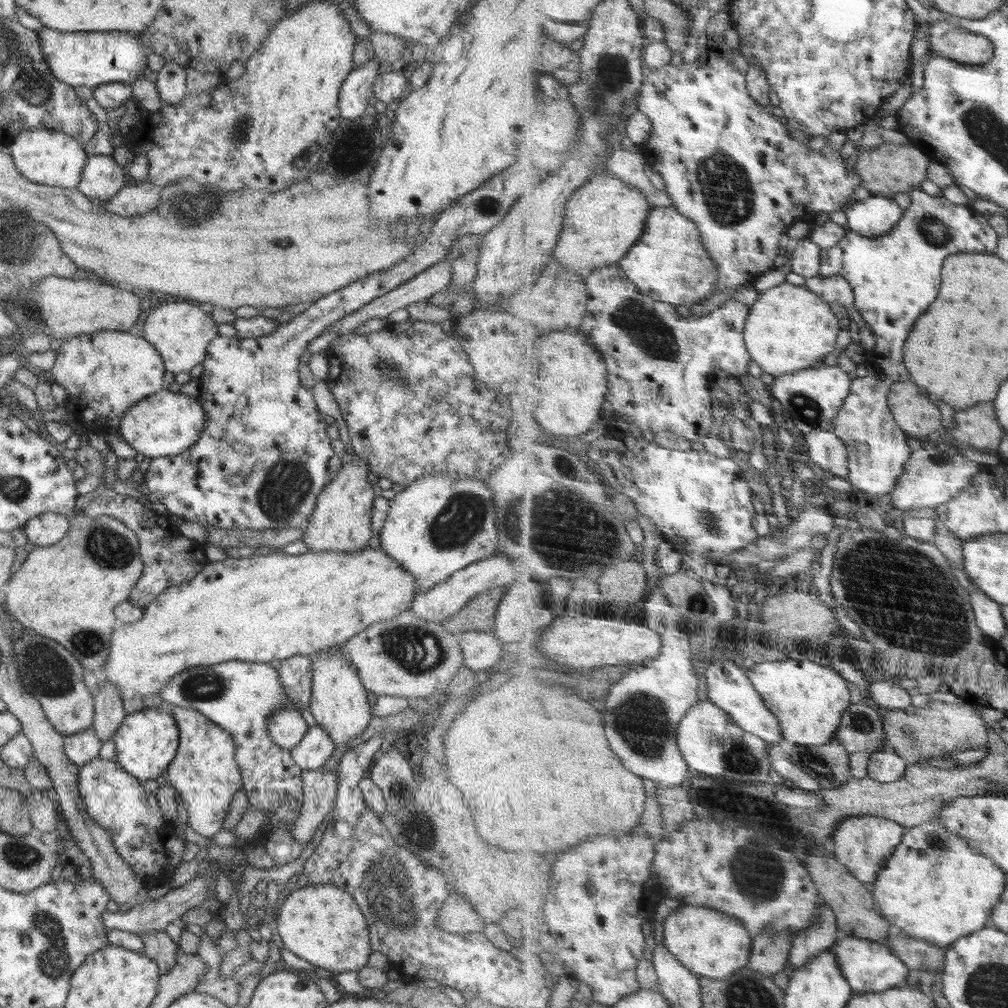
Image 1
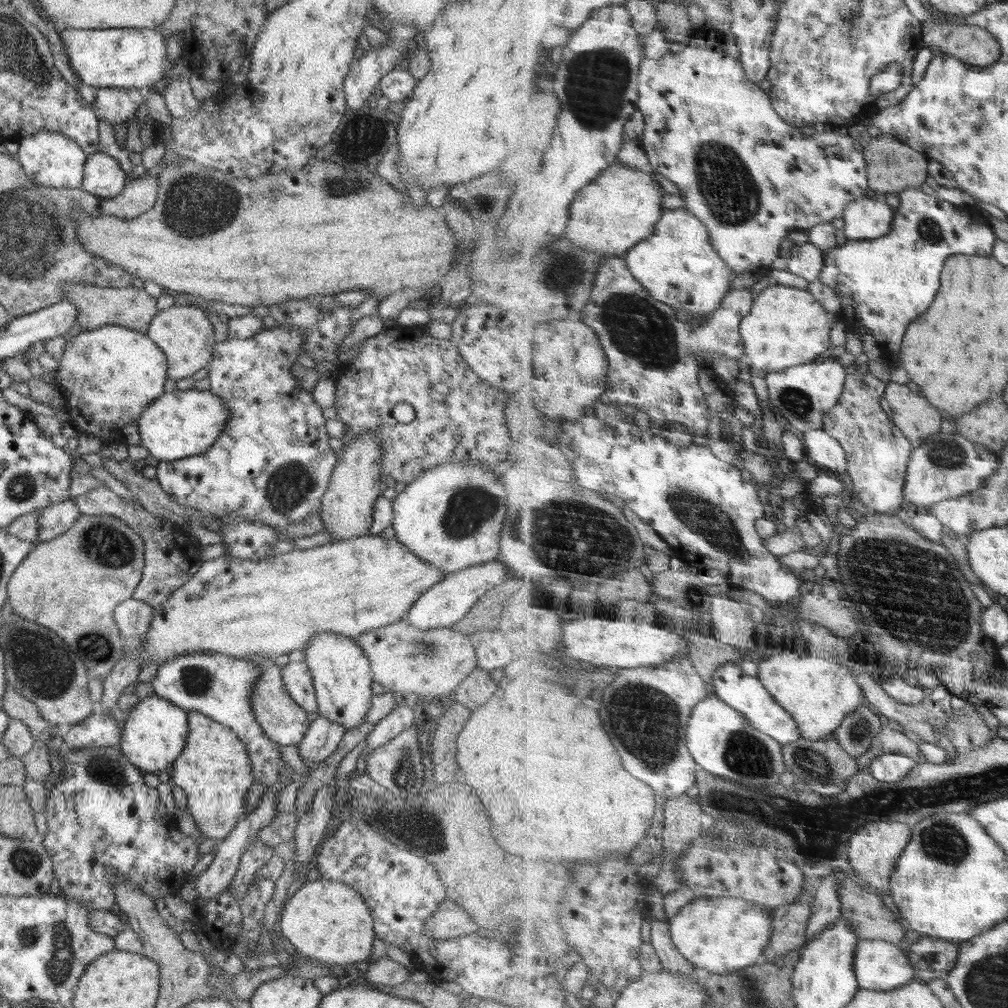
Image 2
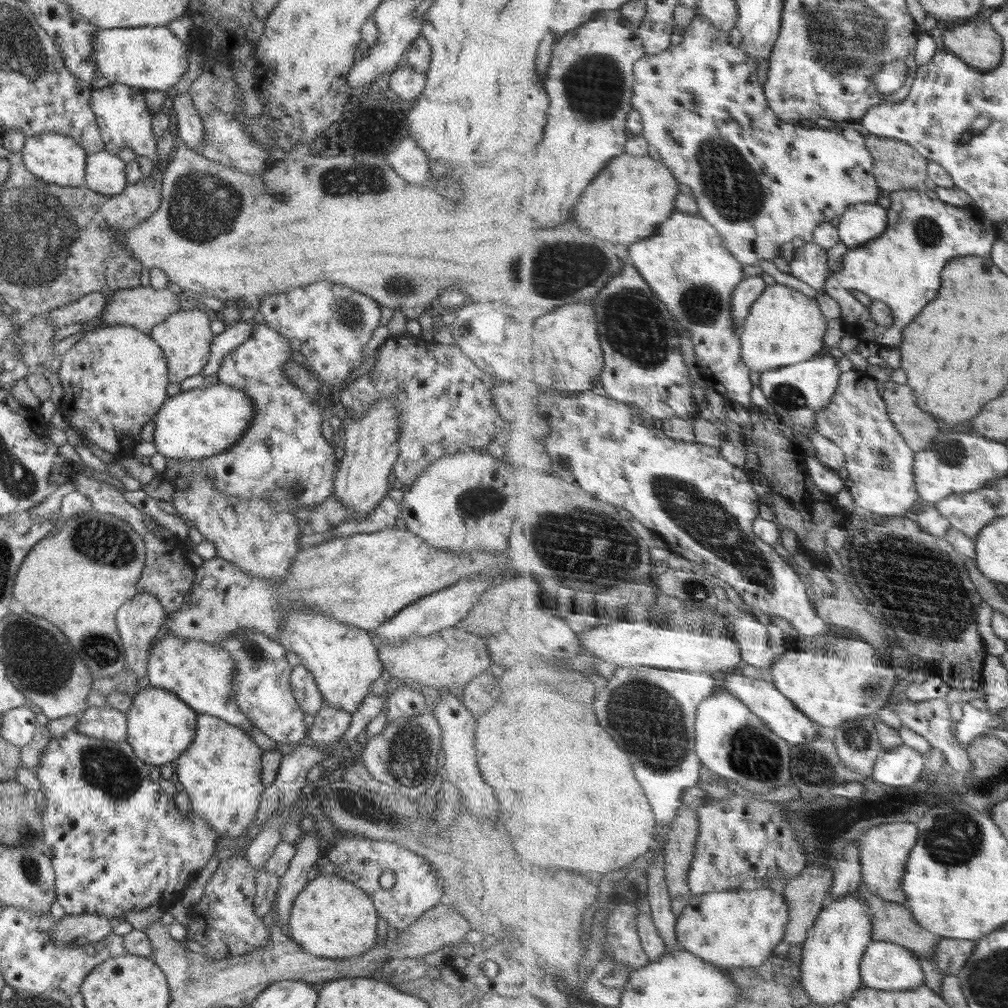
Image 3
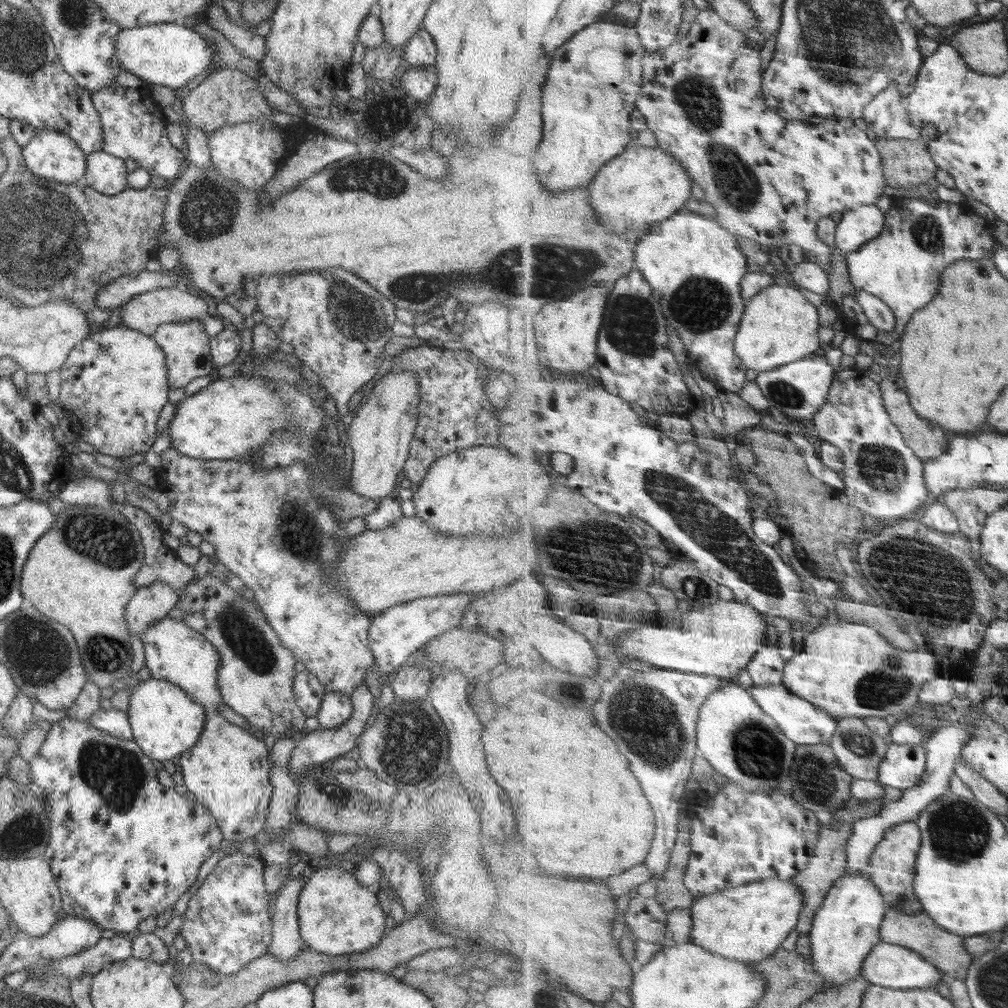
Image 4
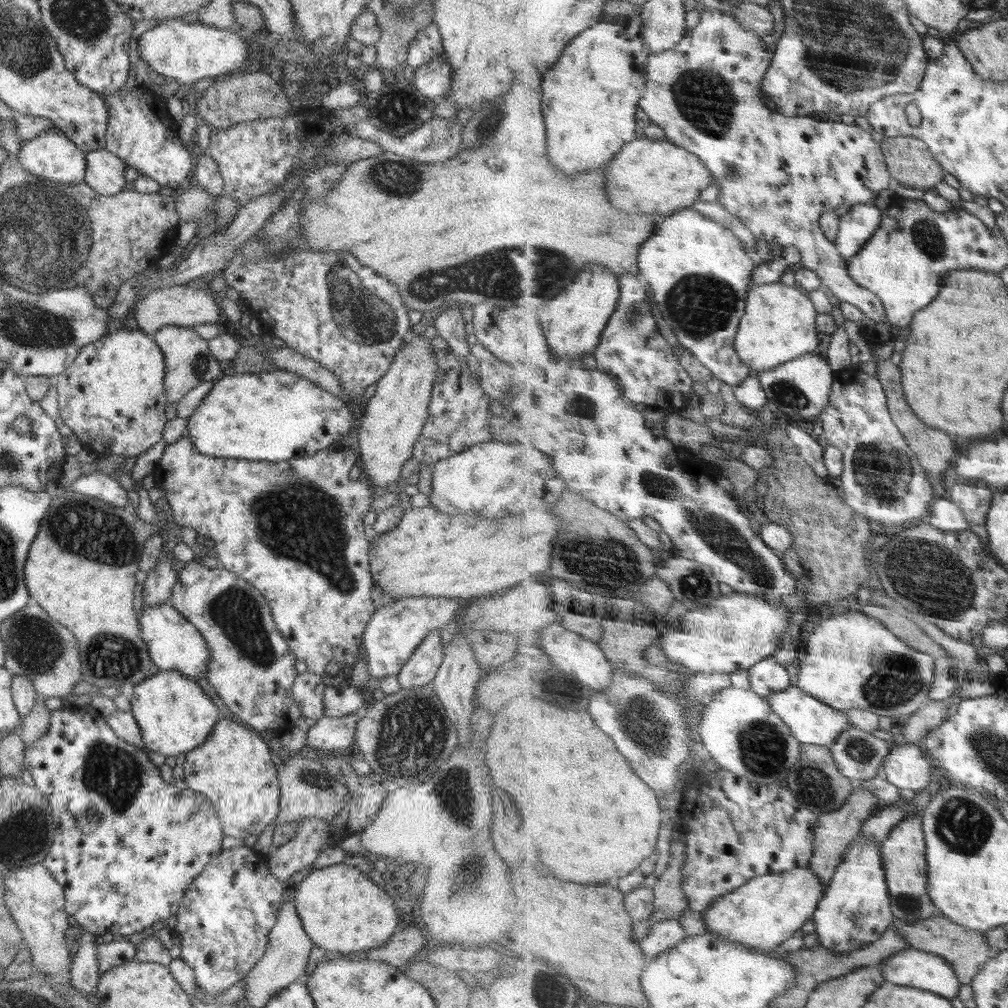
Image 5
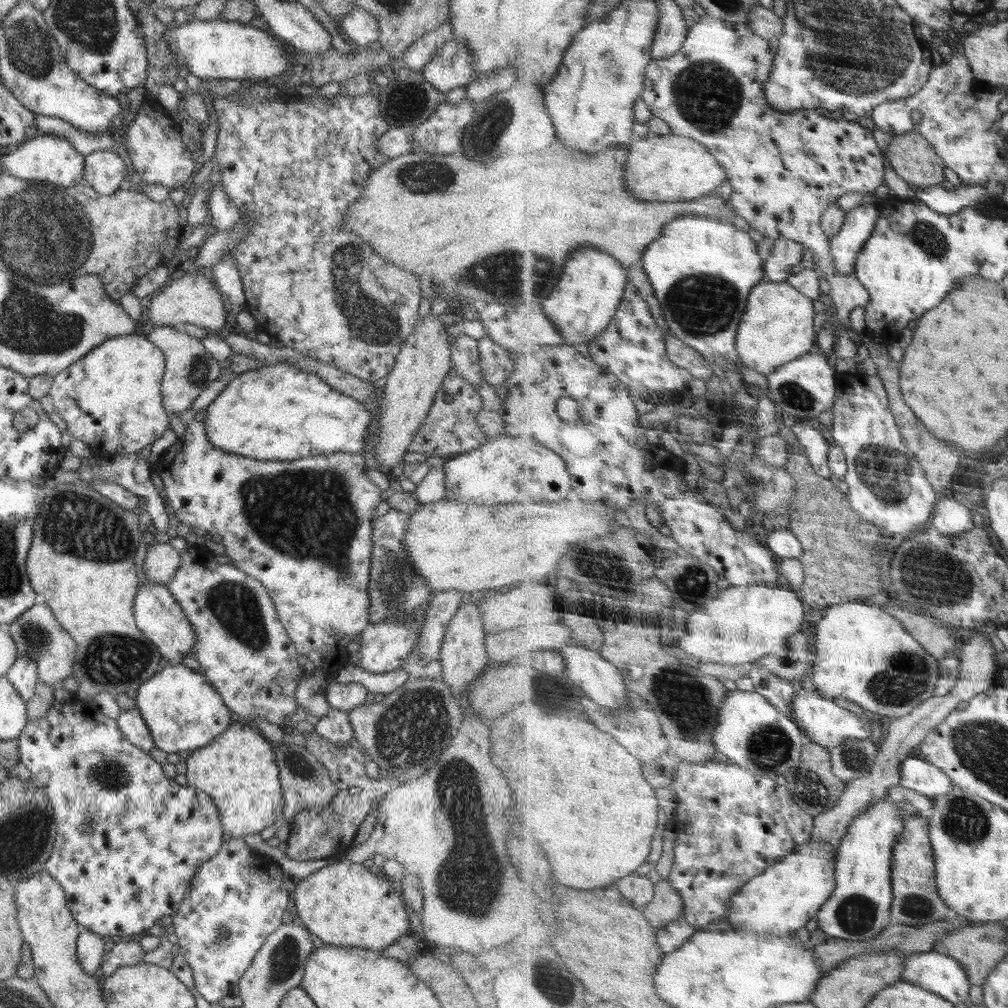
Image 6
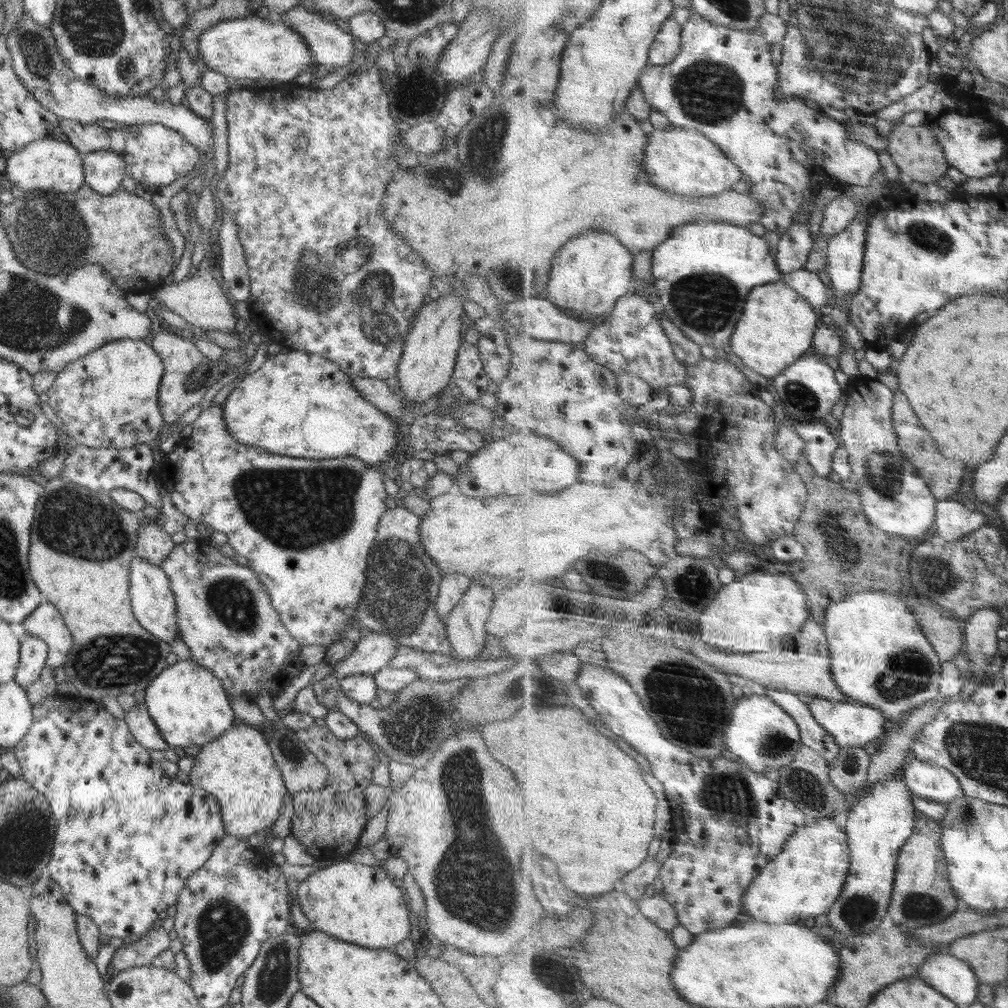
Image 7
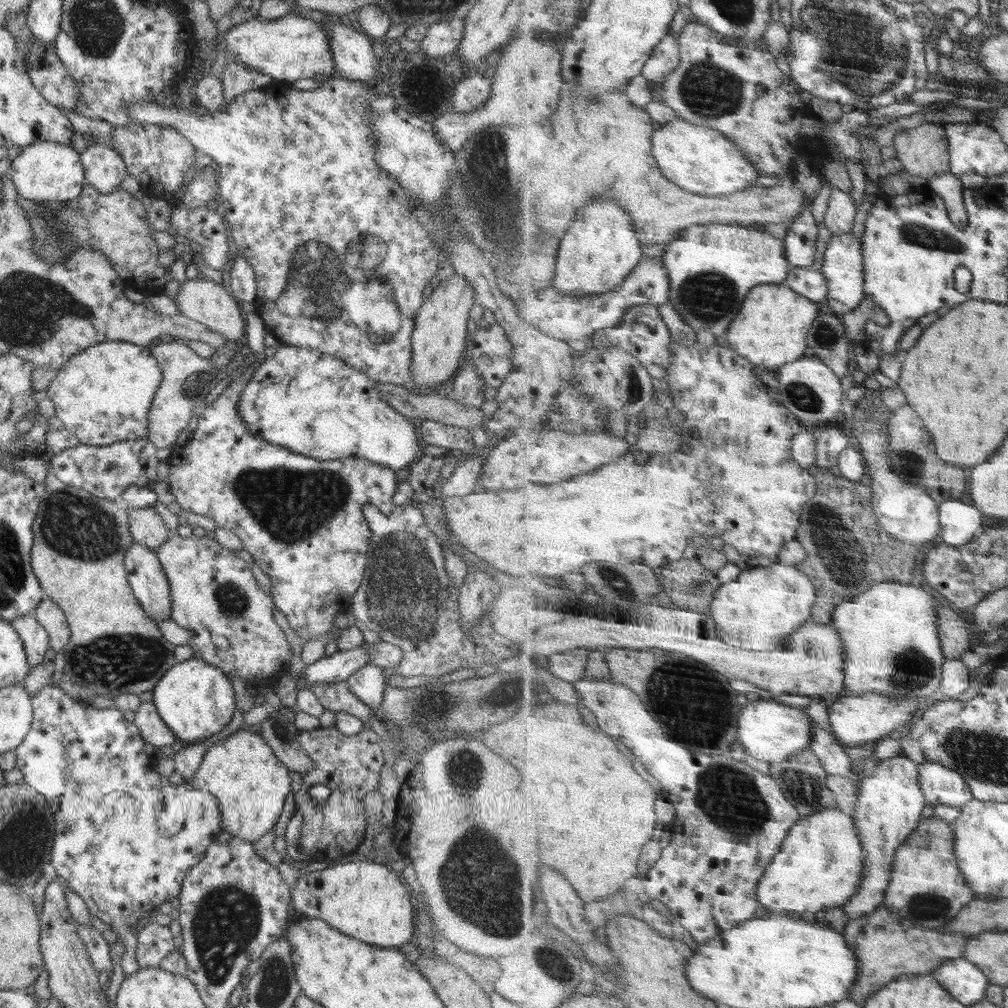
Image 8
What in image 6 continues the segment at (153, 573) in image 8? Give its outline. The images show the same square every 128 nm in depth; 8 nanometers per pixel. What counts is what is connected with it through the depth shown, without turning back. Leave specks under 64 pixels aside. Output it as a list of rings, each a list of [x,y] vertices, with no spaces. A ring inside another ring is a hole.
[[[146,580],[142,585],[137,585],[136,597],[134,597],[134,618],[140,632],[144,632],[147,640],[154,643],[162,657],[169,665],[178,665],[182,657],[194,650],[194,630],[190,626],[180,605],[175,602],[174,595],[168,589],[168,585],[152,583]]]

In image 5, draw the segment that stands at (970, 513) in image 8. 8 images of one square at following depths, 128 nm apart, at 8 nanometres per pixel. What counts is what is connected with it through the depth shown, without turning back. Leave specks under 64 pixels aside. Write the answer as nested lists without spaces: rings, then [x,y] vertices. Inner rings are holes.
[[[947,493],[940,494],[942,496],[936,499],[932,514],[926,521],[946,532],[970,529],[970,521],[964,510]]]

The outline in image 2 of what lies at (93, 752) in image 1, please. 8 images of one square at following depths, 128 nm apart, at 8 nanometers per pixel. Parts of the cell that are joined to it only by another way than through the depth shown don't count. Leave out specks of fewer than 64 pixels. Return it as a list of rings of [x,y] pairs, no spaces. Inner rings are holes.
[[[95,709],[83,722],[64,729],[60,751],[113,746],[120,743],[122,732],[122,724],[118,726],[112,714],[105,716]]]

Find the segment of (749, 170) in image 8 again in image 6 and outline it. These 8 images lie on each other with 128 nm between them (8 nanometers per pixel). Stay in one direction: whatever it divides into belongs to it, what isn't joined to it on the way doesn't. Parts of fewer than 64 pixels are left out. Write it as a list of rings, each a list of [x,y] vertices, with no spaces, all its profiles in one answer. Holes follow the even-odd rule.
[[[672,133],[669,135],[649,134],[637,138],[630,145],[627,184],[633,196],[643,202],[688,202],[711,195],[722,184],[730,182],[728,169],[718,161],[718,157],[694,137]]]

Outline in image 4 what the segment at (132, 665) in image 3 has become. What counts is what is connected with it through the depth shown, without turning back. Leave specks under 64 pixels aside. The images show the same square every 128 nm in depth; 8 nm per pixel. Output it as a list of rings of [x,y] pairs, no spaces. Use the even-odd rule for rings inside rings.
[[[162,582],[138,588],[126,606],[126,623],[130,632],[142,638],[144,629],[166,617],[178,598],[178,593]]]

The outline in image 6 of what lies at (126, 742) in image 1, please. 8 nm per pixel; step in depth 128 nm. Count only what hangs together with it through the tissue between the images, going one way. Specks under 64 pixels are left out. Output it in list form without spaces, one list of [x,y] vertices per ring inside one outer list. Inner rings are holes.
[[[182,663],[168,665],[138,688],[135,704],[152,734],[156,747],[164,752],[184,752],[210,744],[233,723],[232,711],[205,680],[205,676]]]

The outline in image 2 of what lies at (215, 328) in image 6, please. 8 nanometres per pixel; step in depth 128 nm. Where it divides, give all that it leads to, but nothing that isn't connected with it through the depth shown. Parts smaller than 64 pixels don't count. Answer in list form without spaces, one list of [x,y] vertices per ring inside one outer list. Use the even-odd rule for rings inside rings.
[[[64,284],[64,301],[70,301],[79,308],[80,315],[77,324],[82,331],[103,327],[104,325],[120,325],[135,331],[138,328],[148,328],[152,320],[159,314],[156,299],[145,289],[136,287],[102,288],[100,286],[86,286],[86,284]]]

